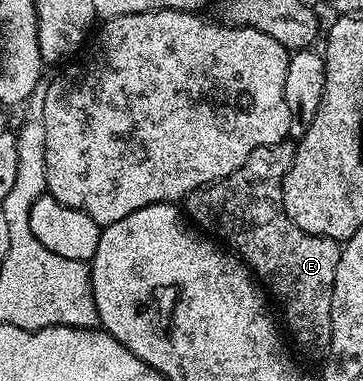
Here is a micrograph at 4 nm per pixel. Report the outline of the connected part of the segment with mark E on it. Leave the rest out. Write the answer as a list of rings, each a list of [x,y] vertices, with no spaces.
[[[287,138],[272,146],[260,146],[252,150],[244,166],[240,166],[240,170],[228,174],[228,178],[218,180],[215,184],[205,184],[203,188],[189,192],[184,198],[184,212],[203,233],[217,238],[223,245],[233,249],[238,259],[257,277],[261,287],[269,293],[272,300],[274,295],[275,302],[282,307],[288,336],[290,331],[289,339],[294,339],[306,352],[325,353],[330,347],[332,286],[336,282],[336,266],[340,262],[342,244],[332,238],[313,236],[300,230],[300,226],[296,226],[296,222],[288,218],[288,214],[281,206],[280,196],[276,190],[281,189],[284,178],[292,166],[295,147],[295,141]]]

